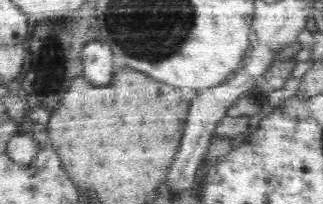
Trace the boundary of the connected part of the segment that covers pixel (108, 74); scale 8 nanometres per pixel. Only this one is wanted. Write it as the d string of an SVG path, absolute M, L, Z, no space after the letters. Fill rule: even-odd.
M90 41L81 49L83 77L92 85L110 85L114 79L114 61L112 51L102 41Z

